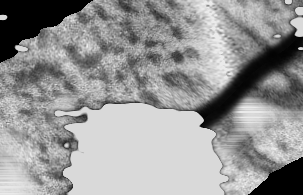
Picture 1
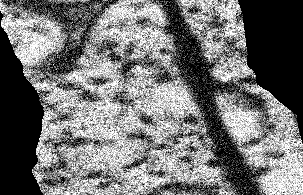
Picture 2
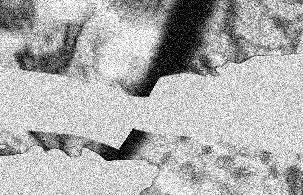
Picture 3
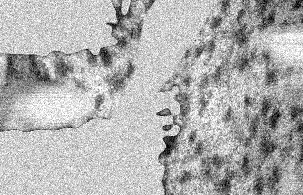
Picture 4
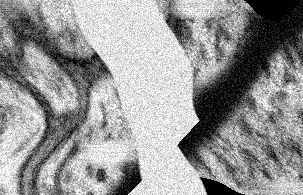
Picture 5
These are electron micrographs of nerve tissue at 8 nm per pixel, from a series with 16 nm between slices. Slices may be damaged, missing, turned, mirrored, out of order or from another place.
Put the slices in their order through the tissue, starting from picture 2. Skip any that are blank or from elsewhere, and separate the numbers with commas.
2, 3, 1, 5, 4

